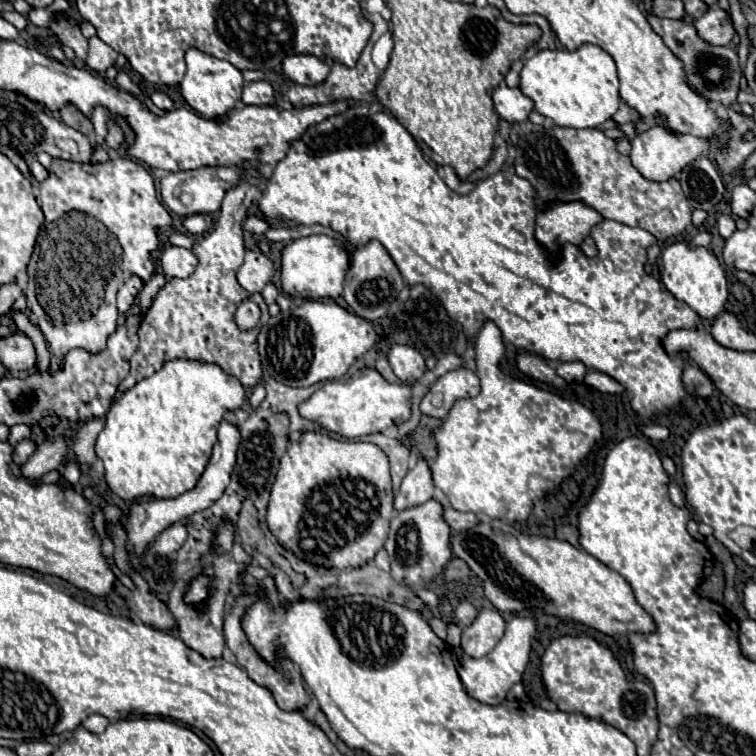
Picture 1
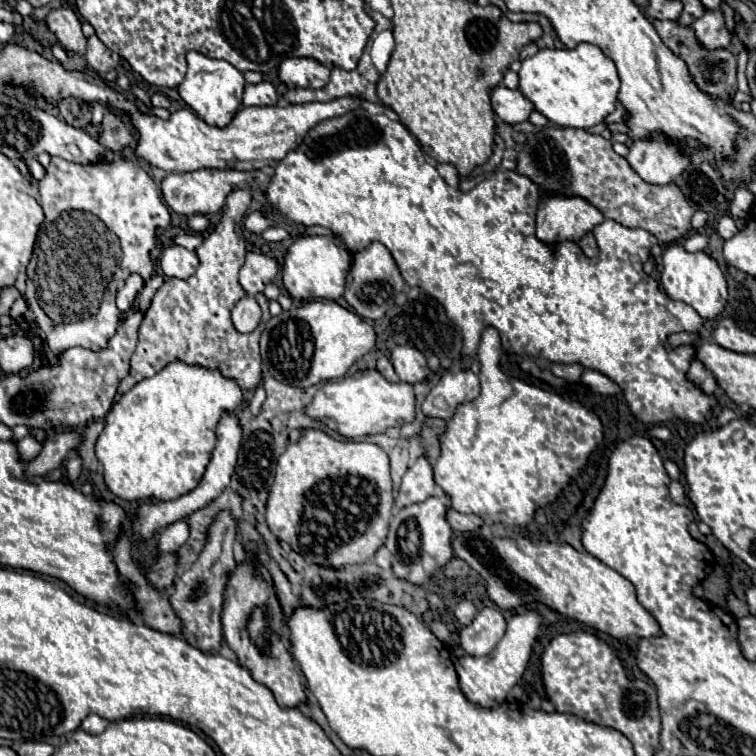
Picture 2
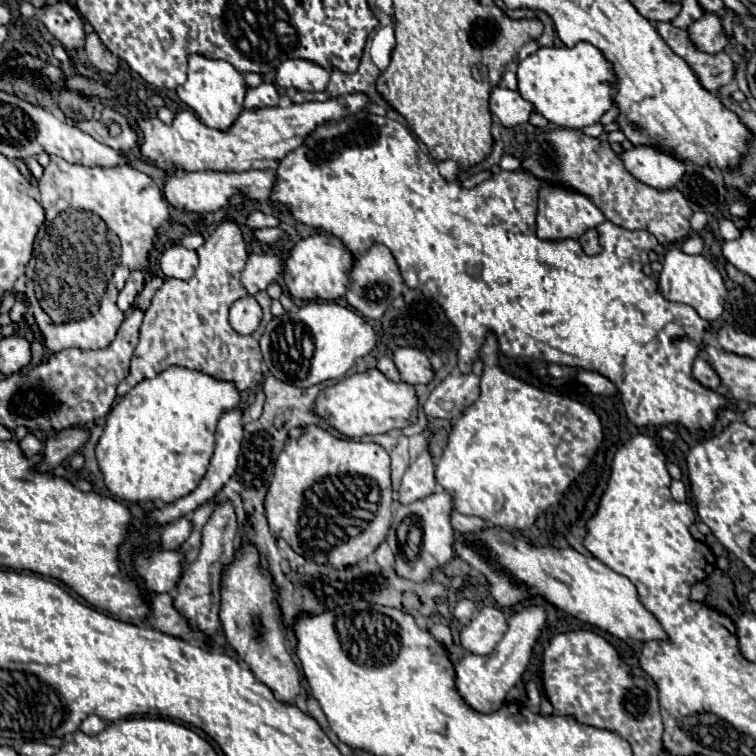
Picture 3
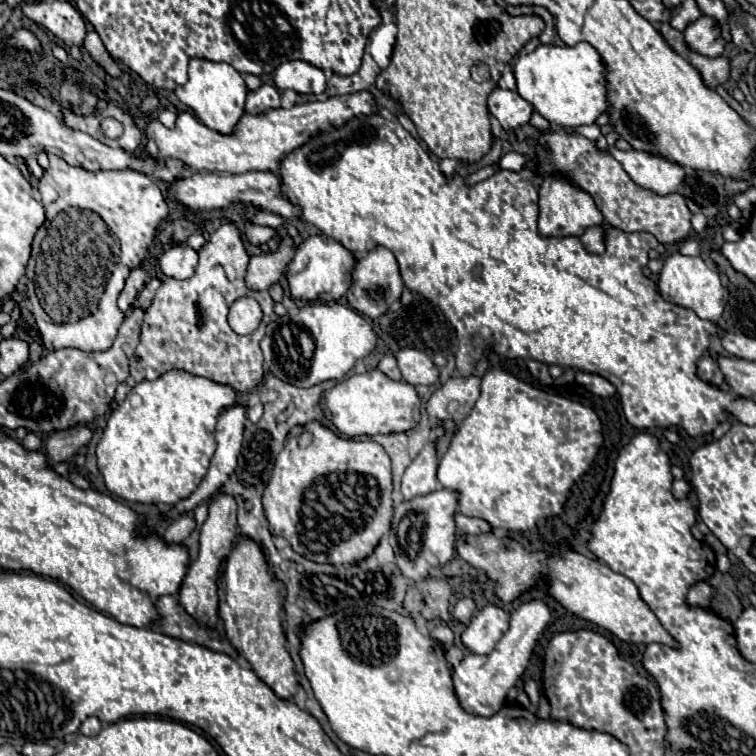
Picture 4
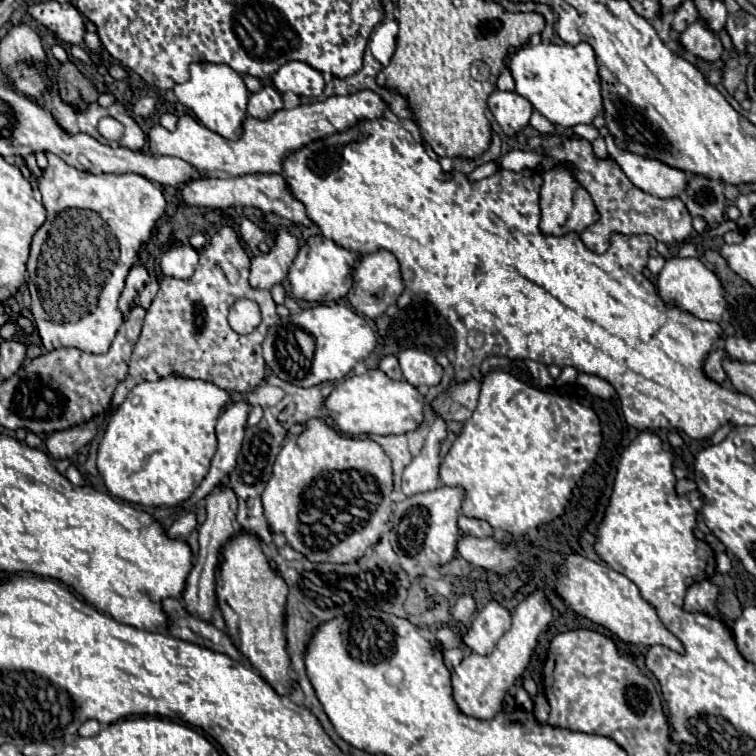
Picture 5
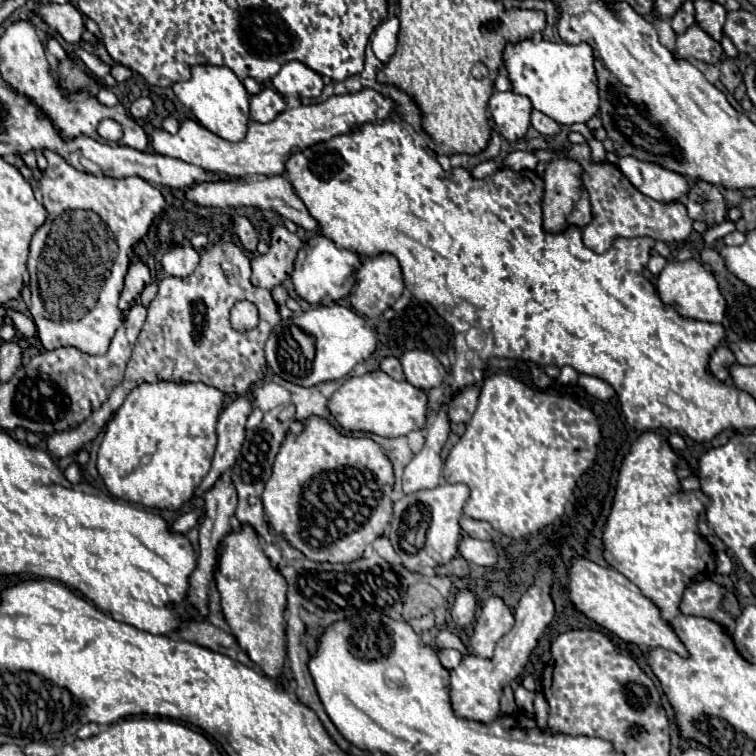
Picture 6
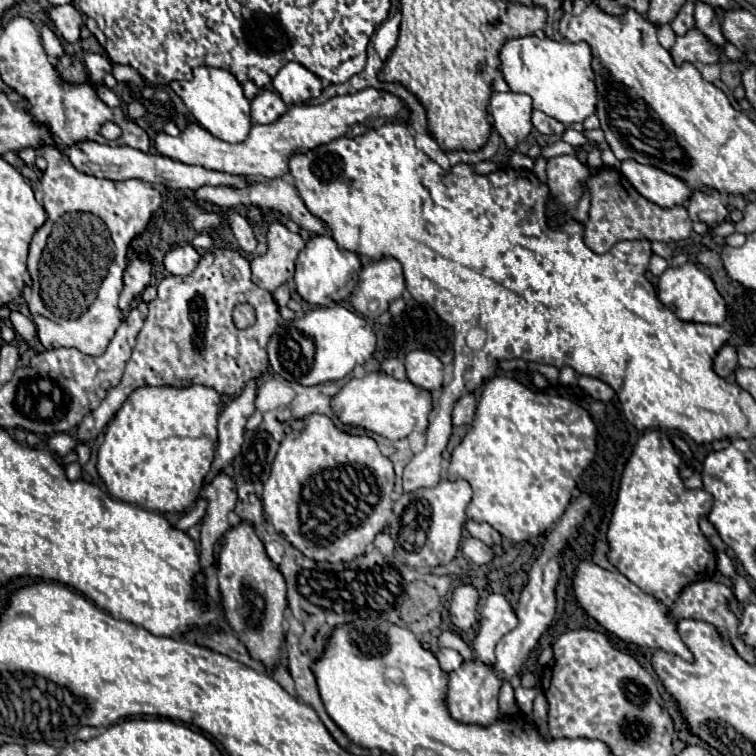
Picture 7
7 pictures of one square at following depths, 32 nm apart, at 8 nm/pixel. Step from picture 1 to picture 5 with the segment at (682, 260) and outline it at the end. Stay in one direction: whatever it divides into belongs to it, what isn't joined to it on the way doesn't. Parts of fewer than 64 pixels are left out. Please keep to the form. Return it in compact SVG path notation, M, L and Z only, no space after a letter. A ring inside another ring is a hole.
M672 256L670 260L666 260L664 268L658 275L658 294L662 296L662 300L694 314L700 320L720 322L724 306L726 306L722 292L724 290L722 290L718 274L714 270L710 270L700 258Z

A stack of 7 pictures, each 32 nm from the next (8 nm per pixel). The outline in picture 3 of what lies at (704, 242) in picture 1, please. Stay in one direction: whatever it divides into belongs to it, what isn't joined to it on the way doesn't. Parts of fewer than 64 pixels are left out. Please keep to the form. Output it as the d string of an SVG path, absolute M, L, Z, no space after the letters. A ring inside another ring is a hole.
M701 236L688 237L683 241L681 249L686 254L700 254L704 249L704 241Z

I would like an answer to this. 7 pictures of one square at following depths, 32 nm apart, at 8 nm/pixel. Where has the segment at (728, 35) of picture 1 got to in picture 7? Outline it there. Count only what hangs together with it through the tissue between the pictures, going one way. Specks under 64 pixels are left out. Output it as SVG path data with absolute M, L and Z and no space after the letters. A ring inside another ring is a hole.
M692 28L684 36L678 36L670 54L676 60L676 64L682 64L682 62L716 64L720 62L720 48L716 48L716 44L712 44L698 28Z

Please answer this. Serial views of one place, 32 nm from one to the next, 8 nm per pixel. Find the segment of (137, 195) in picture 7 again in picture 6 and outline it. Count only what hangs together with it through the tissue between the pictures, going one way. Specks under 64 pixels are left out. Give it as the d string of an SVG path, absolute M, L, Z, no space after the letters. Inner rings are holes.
M44 150L44 156L48 168L42 172L40 192L48 220L30 244L30 312L46 350L74 346L86 354L104 354L122 324L118 290L130 266L134 246L148 234L154 218L162 212L164 196L138 176L92 176L72 168L56 152ZM76 208L92 210L88 212L88 220L98 220L96 232L56 232L56 228L72 228L72 224L80 228L80 220L74 216L76 212L66 212ZM112 286L118 288L112 290Z

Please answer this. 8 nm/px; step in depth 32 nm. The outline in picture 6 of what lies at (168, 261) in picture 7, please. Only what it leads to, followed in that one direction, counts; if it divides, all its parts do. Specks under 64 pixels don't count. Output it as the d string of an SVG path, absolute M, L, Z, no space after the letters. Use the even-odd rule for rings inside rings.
M186 244L186 246L176 246L172 250L168 250L162 258L162 268L168 276L176 276L176 278L186 278L196 270L200 256L198 252Z

